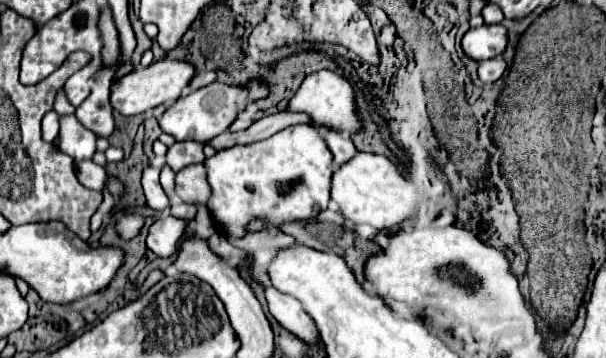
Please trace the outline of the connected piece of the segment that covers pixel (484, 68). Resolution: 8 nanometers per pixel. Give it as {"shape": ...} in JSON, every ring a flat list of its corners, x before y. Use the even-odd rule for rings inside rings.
{"shape":[[499,55,499,57,493,57,489,61,483,61,479,63,479,79,483,83,495,83,499,81,507,71,507,63,505,59]]}

